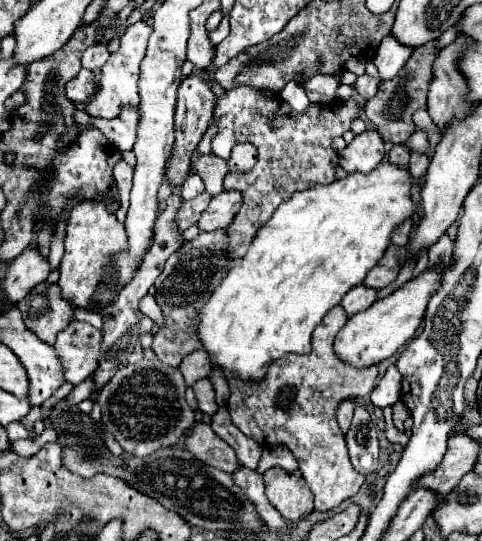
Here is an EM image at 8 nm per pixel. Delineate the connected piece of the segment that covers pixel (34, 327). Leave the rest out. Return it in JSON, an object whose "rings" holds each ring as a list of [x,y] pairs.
{"rings":[[[37,284],[17,308],[23,314],[25,326],[35,332],[47,344],[55,344],[55,338],[65,330],[75,316],[75,306],[61,296],[59,284]]]}

